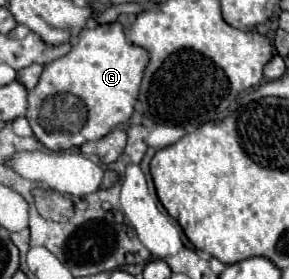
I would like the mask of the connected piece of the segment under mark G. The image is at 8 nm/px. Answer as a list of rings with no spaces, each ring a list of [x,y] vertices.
[[[119,22],[101,24],[97,28],[83,28],[77,46],[73,46],[71,52],[65,54],[63,58],[47,64],[43,68],[43,76],[39,78],[39,84],[29,92],[27,120],[33,128],[35,138],[43,142],[49,150],[67,150],[81,146],[89,140],[99,140],[115,126],[125,124],[133,114],[139,94],[139,84],[141,84],[139,80],[143,78],[147,58],[149,54],[143,48],[137,48],[135,44],[129,44],[125,40]]]

